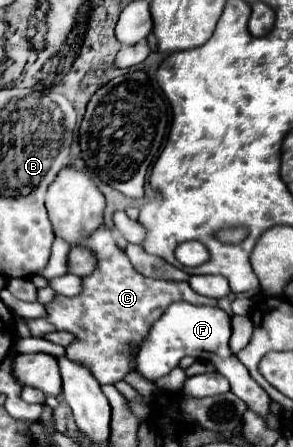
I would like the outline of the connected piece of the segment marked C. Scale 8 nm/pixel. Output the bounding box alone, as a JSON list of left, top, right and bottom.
[28,227,218,385]

